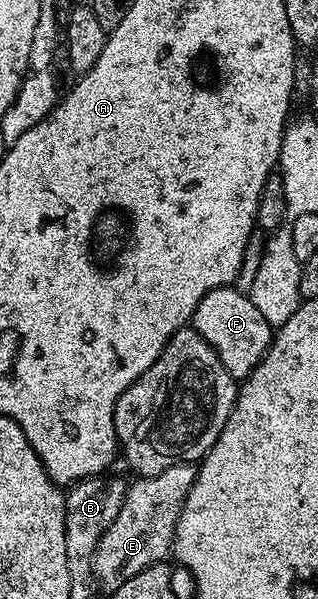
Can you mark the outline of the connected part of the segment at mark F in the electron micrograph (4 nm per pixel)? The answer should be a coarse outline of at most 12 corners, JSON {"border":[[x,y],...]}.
{"border":[[217,287],[193,330],[236,381],[266,355],[272,328],[249,294]]}

